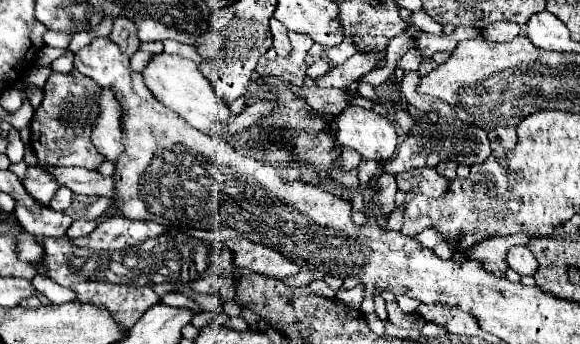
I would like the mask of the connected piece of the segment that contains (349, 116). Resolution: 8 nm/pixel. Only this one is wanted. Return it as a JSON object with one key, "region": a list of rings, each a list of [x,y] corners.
{"region":[[[349,105],[337,117],[339,145],[355,149],[361,157],[387,163],[397,147],[397,133],[389,119],[371,109]]]}

